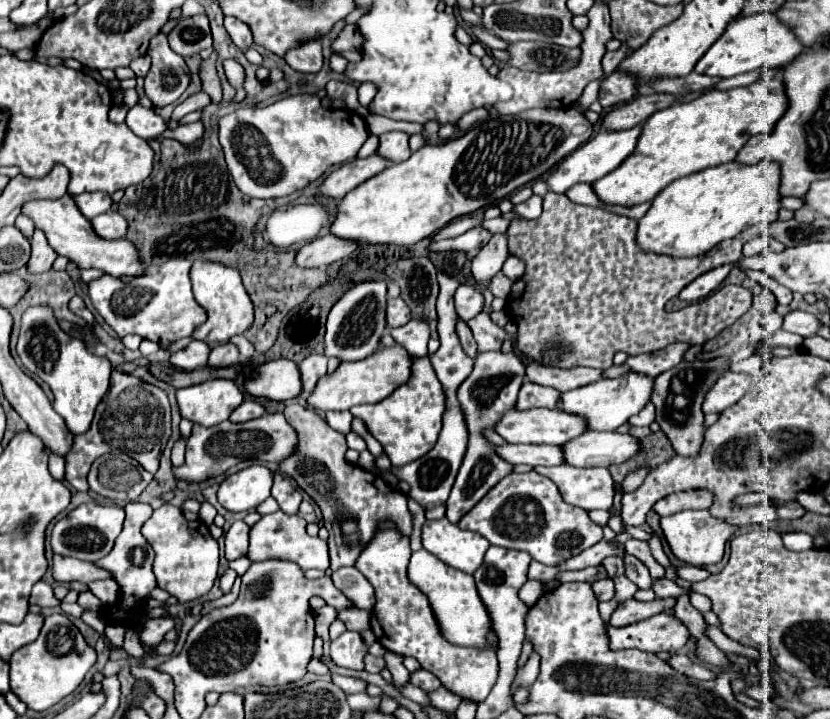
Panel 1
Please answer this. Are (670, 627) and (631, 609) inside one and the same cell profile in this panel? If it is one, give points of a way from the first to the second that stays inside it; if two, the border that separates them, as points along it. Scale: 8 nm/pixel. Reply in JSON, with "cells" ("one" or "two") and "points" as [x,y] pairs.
{"cells":"two","points":[[608,623],[611,624],[613,627],[621,628],[648,619],[653,615],[666,612]]}

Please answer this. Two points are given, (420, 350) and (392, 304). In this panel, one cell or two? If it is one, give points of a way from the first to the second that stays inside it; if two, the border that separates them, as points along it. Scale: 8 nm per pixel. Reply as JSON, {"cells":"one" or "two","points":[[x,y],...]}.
{"cells":"two","points":[[387,328],[402,327],[403,325],[405,325],[405,323],[408,323],[412,318]]}

